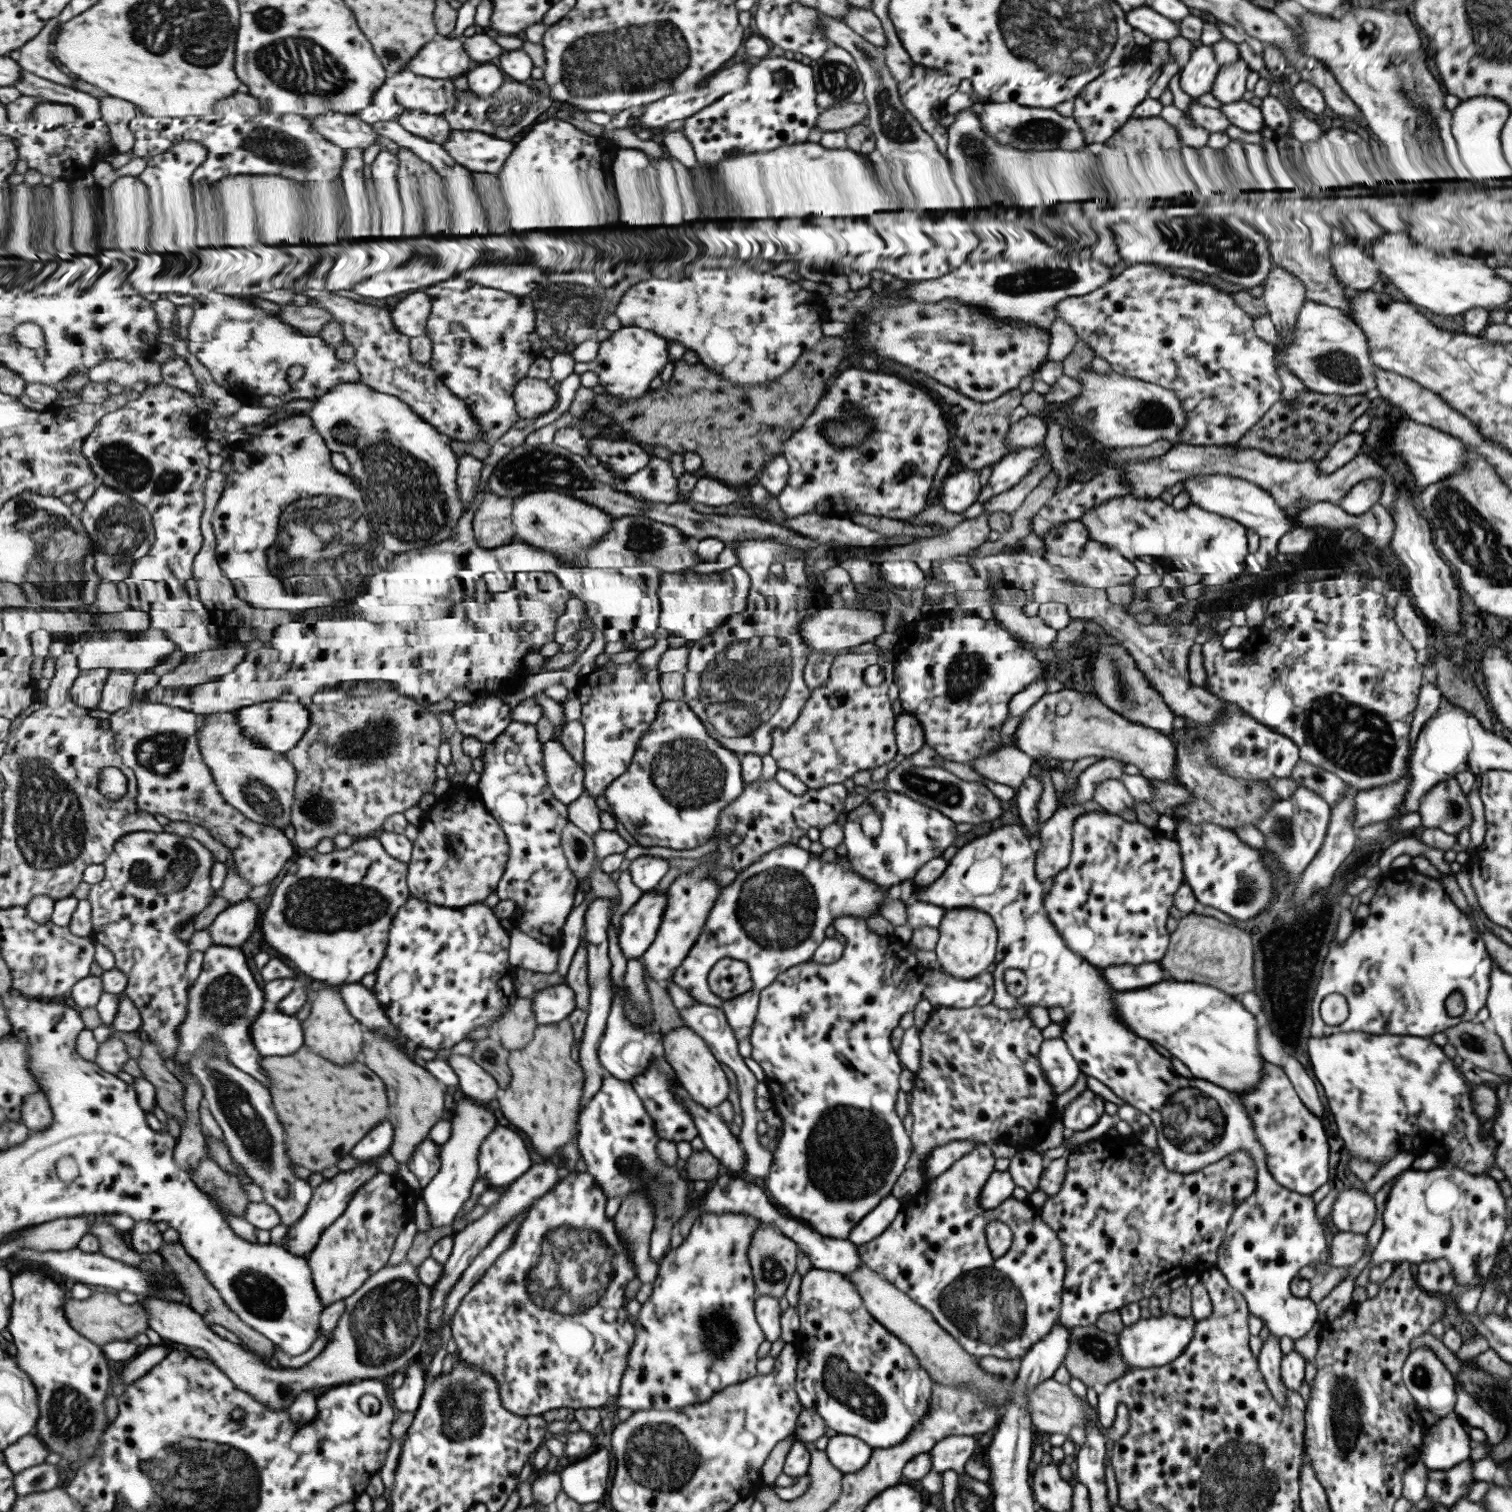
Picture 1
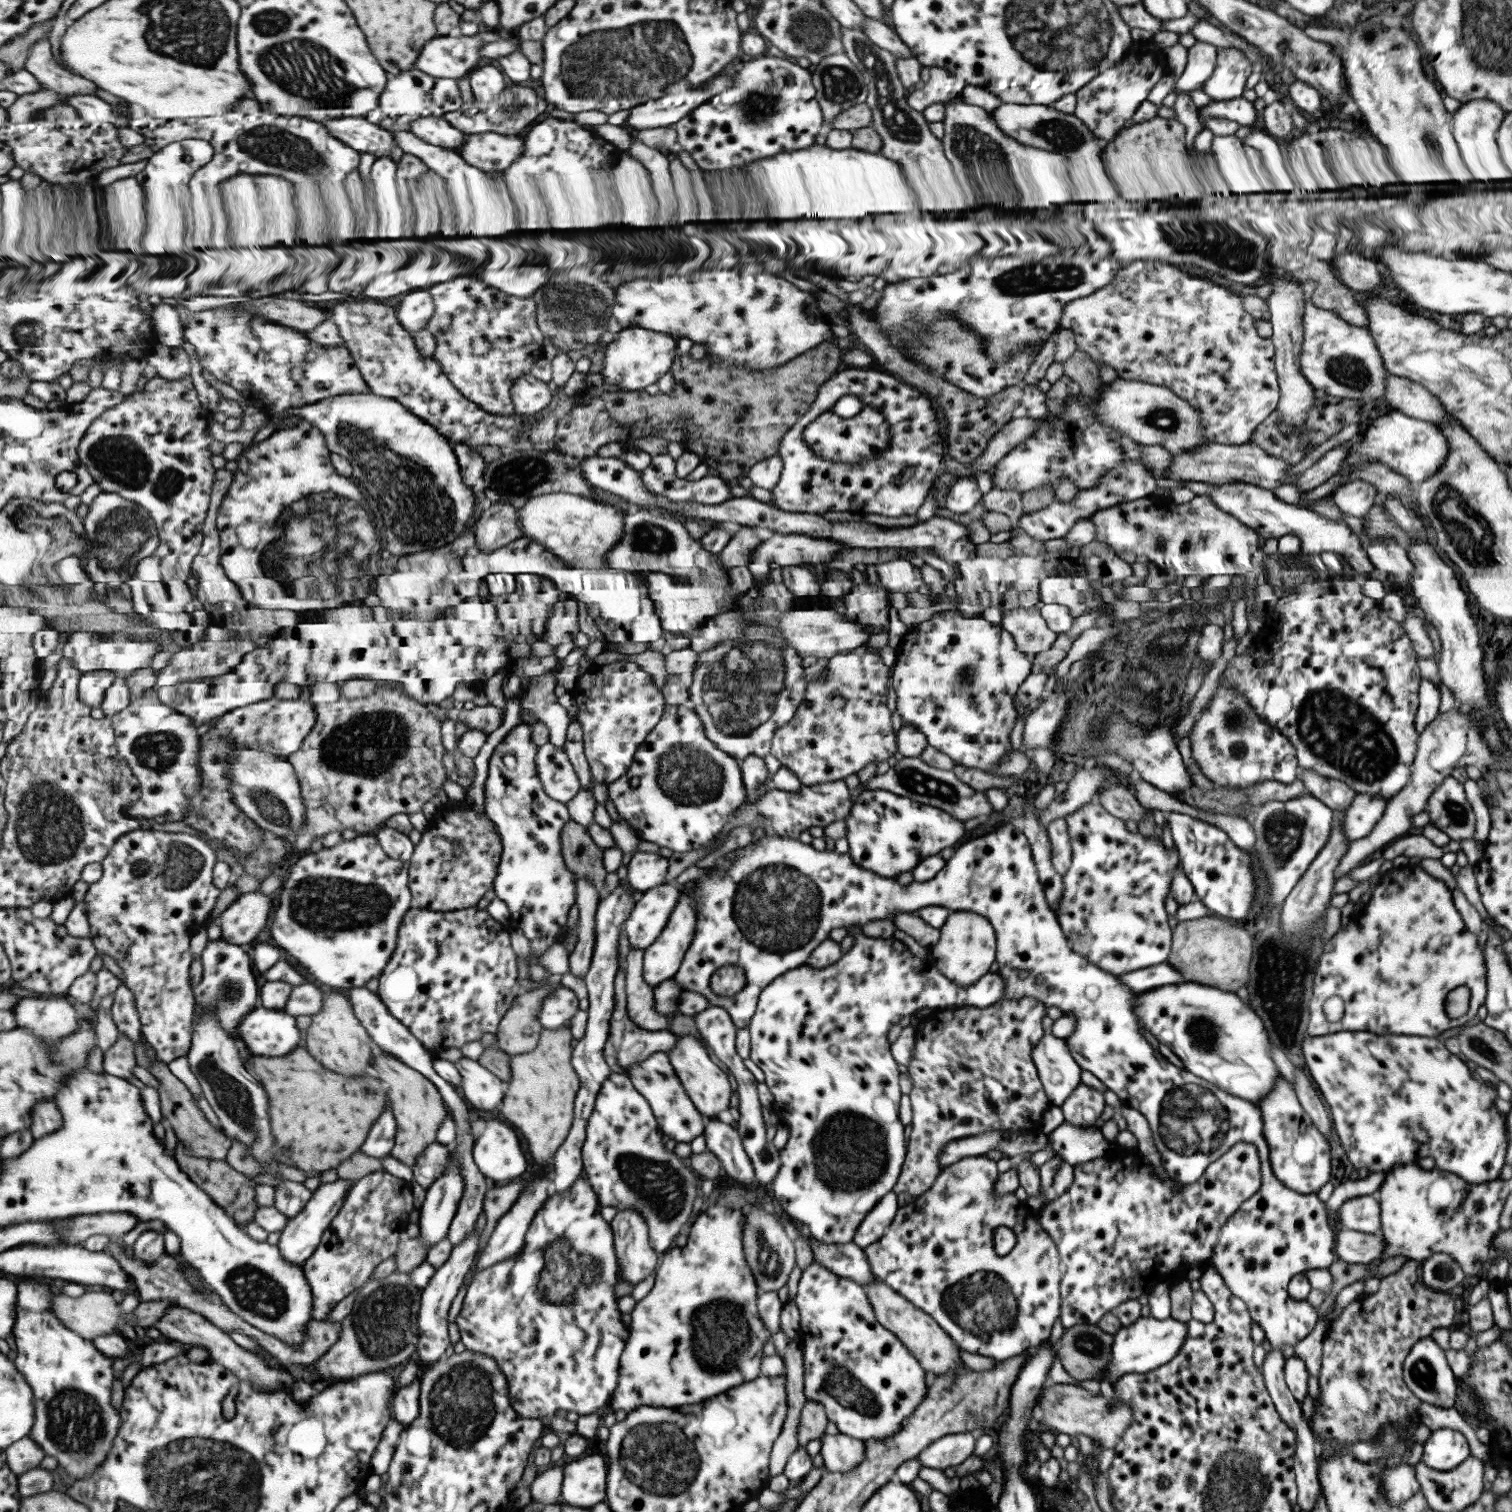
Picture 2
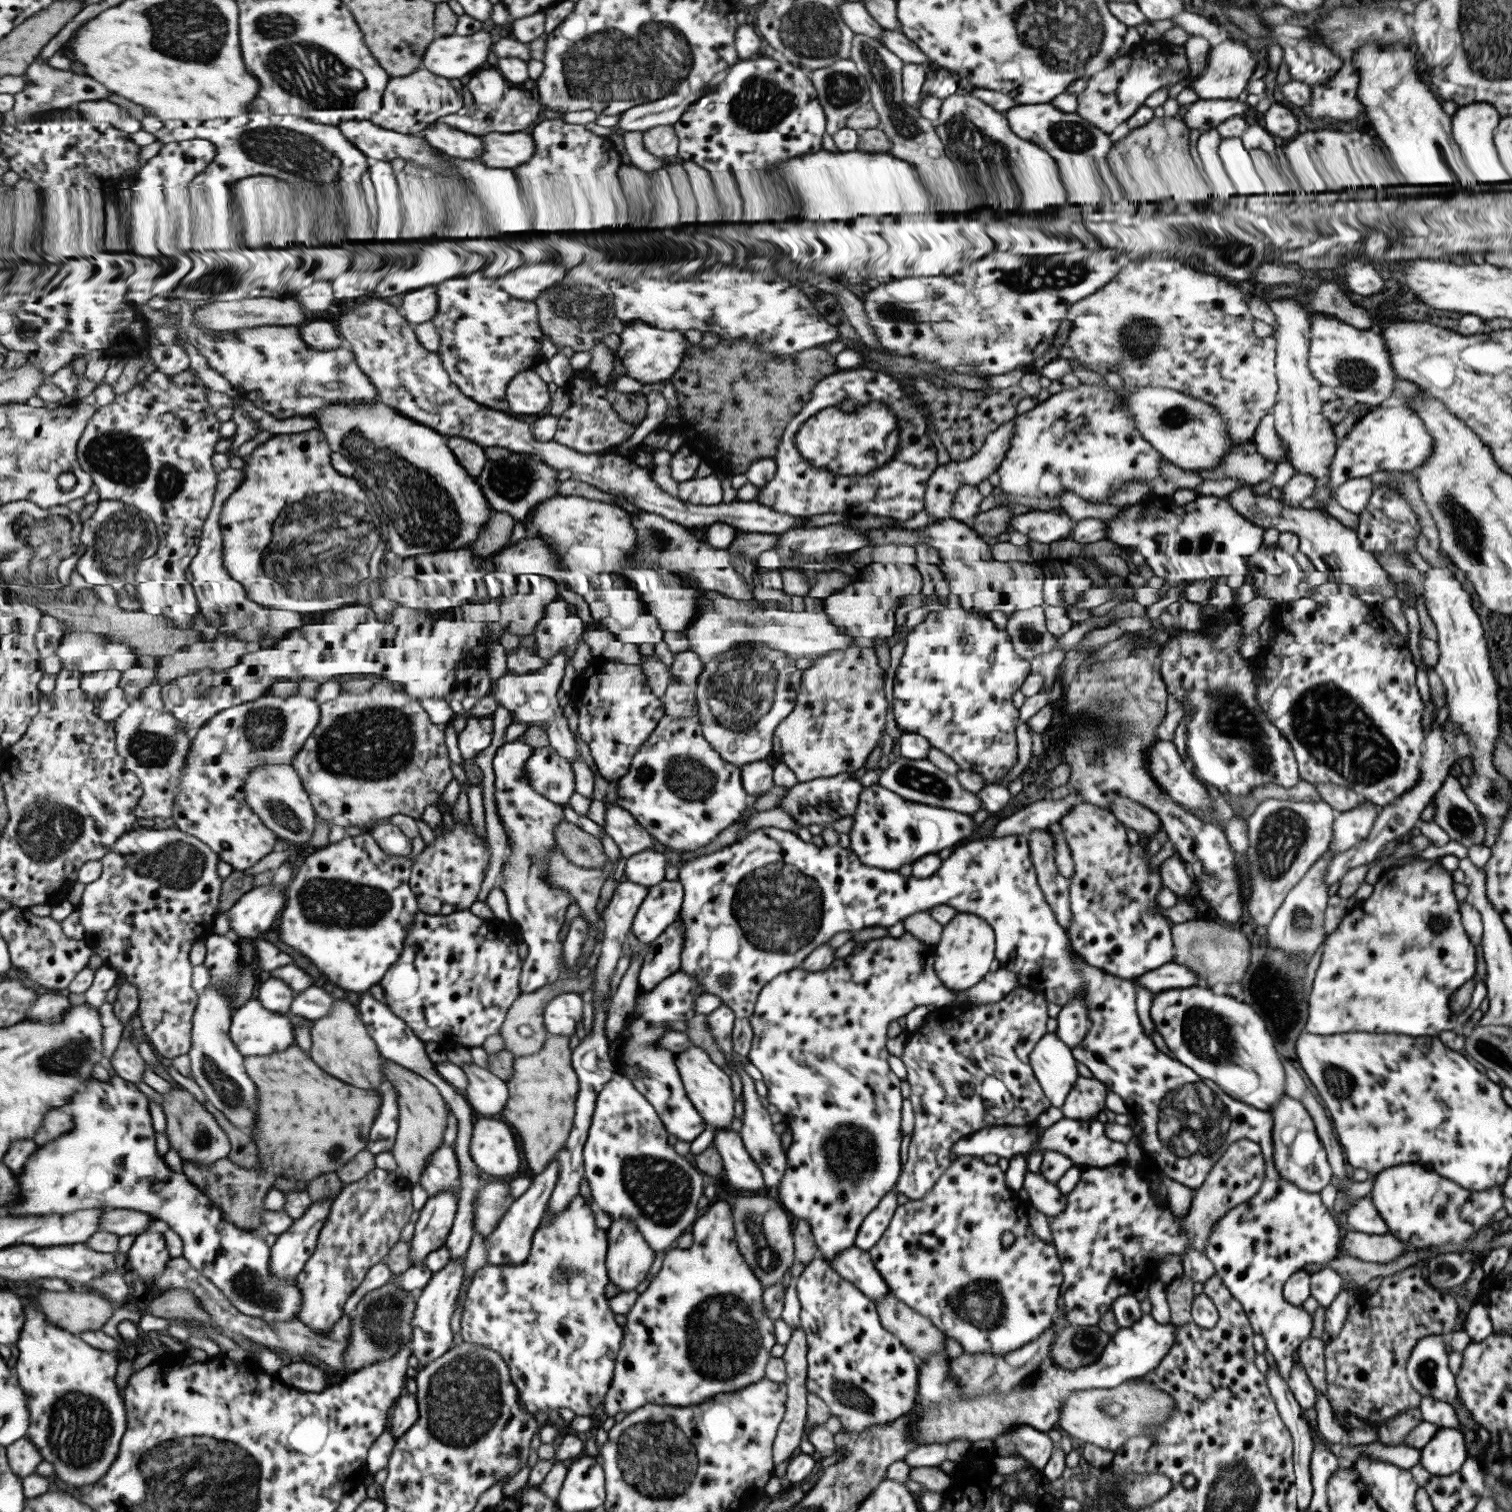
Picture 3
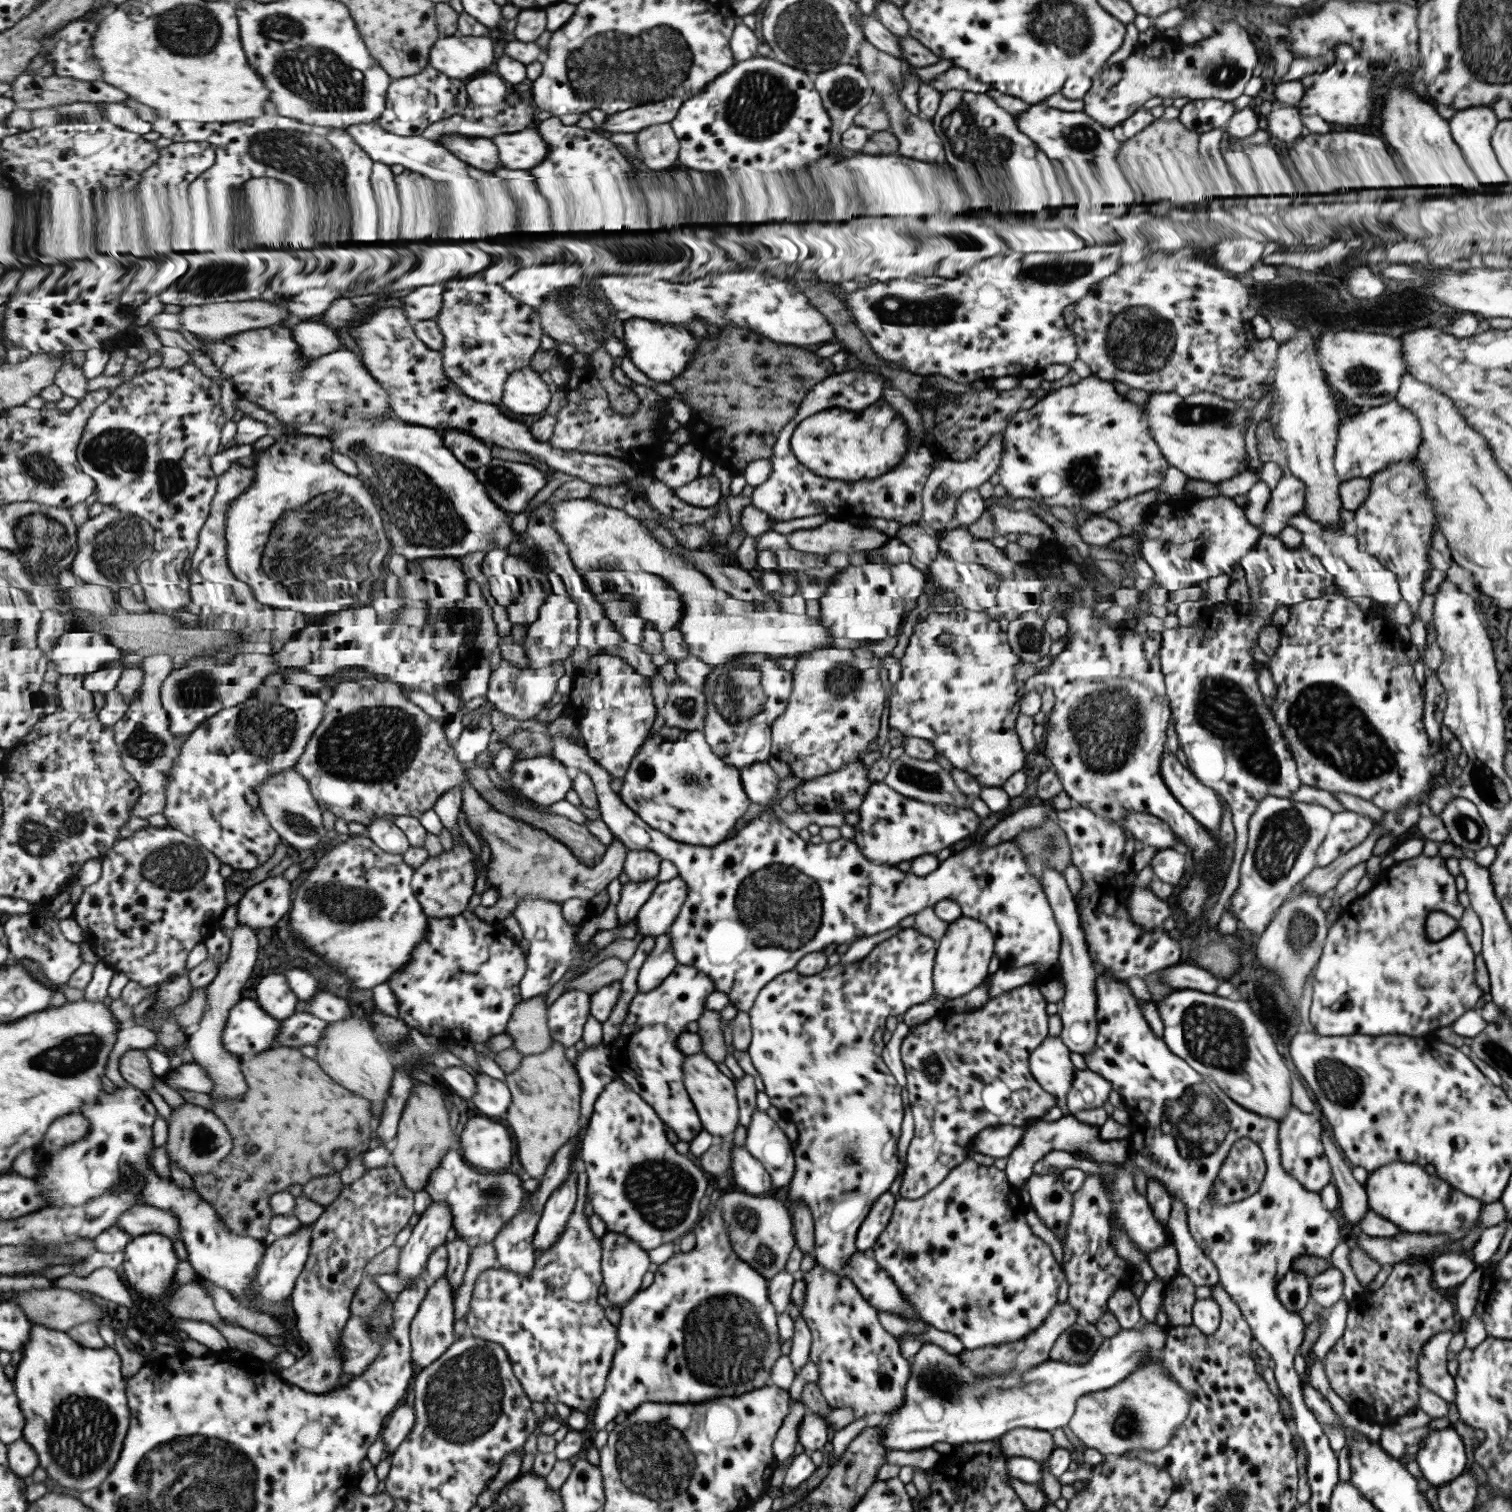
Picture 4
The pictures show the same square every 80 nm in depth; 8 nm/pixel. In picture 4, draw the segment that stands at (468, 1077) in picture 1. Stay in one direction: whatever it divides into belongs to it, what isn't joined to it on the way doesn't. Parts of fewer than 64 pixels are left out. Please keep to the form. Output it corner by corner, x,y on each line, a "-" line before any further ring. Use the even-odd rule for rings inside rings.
481,1070
476,1071
474,1077
477,1081
477,1092
471,1100
476,1108
484,1116
495,1120
499,1116
505,1117
513,1102
512,1092
506,1081
491,1078

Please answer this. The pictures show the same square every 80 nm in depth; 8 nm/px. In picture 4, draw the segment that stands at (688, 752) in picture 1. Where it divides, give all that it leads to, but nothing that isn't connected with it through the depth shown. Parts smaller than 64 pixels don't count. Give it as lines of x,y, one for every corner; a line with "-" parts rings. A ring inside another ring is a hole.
665,723
657,734
647,738
635,754
629,770
622,776
618,795
625,802
626,809
641,818
649,828
654,828
675,842
705,847
714,847
725,840
727,832
751,804
743,792
740,772
735,767
727,766
711,752
701,730
687,732
675,726
665,726

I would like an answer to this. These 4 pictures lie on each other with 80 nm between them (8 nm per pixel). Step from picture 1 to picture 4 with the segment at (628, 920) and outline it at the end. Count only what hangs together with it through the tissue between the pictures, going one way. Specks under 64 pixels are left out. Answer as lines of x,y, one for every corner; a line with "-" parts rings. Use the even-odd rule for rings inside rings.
676,876
664,882
658,882
649,898
636,912
636,928
639,936
659,936
667,932
675,920
686,897
686,884

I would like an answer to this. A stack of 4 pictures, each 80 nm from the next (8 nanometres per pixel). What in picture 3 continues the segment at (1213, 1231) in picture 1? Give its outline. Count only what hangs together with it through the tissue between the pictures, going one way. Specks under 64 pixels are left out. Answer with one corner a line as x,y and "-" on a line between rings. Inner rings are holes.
1241,1139
1229,1144
1225,1153
1213,1164
1203,1184
1192,1192
1189,1210
1181,1222
1175,1222
1167,1203
1157,1206
1156,1198
1151,1196
1149,1186
1123,1159
1119,1163
1105,1167
1079,1167
1079,1182
1066,1195
1065,1208
1048,1224
1052,1245
1060,1260
1062,1282
1060,1296
1063,1298
1064,1317
1067,1325
1093,1326
1100,1316
1110,1310
1111,1303
1119,1296
1130,1295
1145,1283
1157,1280
1156,1266
1166,1256
1181,1256
1188,1246
1203,1252
1211,1227
1231,1208
1253,1197
1265,1181
1265,1166
1260,1147
1253,1141

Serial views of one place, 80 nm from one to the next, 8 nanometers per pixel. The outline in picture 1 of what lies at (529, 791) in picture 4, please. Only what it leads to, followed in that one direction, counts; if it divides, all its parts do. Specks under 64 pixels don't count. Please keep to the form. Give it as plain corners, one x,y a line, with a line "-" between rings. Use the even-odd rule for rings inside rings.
551,740
544,744
543,749
546,750
549,784
557,800
567,806
574,804
586,791
586,769
559,741

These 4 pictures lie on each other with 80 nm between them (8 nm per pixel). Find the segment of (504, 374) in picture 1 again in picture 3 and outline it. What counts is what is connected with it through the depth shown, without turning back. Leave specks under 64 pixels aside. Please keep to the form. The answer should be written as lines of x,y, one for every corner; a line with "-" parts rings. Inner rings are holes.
479,270
466,277
452,278
438,284
438,311
433,318
435,329
441,335
441,346
438,350
444,367
451,380
459,386
461,392
495,410
510,410
507,391
510,382
520,372
534,369
540,360
541,346
546,334
543,333
539,320
539,309
536,301
519,300
505,292
495,279
485,277
484,270

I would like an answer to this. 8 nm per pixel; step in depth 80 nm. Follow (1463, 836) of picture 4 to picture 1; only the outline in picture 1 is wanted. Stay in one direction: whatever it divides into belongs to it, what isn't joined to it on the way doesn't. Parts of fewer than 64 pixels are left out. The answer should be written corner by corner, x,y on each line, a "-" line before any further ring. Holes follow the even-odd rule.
1454,778
1429,787
1419,800
1417,814
1424,829
1437,828
1456,837
1463,827
1469,828
1472,817
1466,796

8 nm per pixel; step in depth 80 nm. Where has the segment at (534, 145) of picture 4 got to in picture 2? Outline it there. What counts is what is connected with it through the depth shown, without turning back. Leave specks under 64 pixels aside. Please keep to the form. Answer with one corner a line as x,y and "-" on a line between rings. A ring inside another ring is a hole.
498,132
468,134
466,143
458,152
471,166
476,166
485,172
506,171
525,150
525,137
519,135
505,136

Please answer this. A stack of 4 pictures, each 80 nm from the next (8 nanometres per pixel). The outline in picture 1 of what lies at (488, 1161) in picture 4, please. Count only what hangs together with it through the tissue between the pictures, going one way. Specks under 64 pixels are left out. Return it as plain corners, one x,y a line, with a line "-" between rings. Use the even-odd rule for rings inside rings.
506,1126
495,1128
494,1132
488,1136
481,1150
479,1150
479,1174
489,1186
496,1189
507,1188
507,1185
515,1183
515,1180
521,1179
533,1166
531,1152
527,1148
528,1140
521,1138
517,1130
511,1130

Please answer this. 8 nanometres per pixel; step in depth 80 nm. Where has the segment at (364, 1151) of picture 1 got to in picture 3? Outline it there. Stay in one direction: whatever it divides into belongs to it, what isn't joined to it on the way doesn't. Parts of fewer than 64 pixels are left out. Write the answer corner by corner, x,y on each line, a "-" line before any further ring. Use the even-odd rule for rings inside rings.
394,1086
383,1094
382,1110
375,1119
367,1150
372,1154
391,1151
396,1144
400,1127
400,1108
398,1094

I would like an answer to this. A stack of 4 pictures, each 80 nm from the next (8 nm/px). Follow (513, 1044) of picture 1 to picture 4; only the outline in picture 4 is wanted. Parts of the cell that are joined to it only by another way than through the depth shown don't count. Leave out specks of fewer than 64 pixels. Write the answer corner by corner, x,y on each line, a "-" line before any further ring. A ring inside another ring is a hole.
608,957
591,967
584,975
571,979
569,984
563,984
563,989
560,990
559,994
571,990
584,990
590,994
595,994
605,984
609,985
614,980
619,981
625,974
626,968
625,961
617,959
617,957
-
547,995
521,1001
513,1010
506,1033
524,1056
545,1052
554,1041
549,1026

